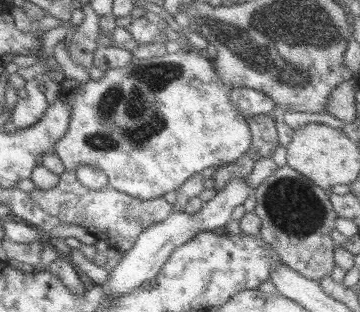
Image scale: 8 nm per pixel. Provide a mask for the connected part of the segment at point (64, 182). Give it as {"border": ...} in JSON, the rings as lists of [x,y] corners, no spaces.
{"border":[[[63,171],[54,187],[44,191],[34,188],[27,194],[34,205],[46,215],[56,218],[59,222],[80,226],[99,241],[105,242],[108,247],[118,251],[130,249],[143,229],[162,221],[172,212],[172,205],[163,197],[140,201],[107,185],[100,189],[88,189],[82,186],[72,171]]]}

